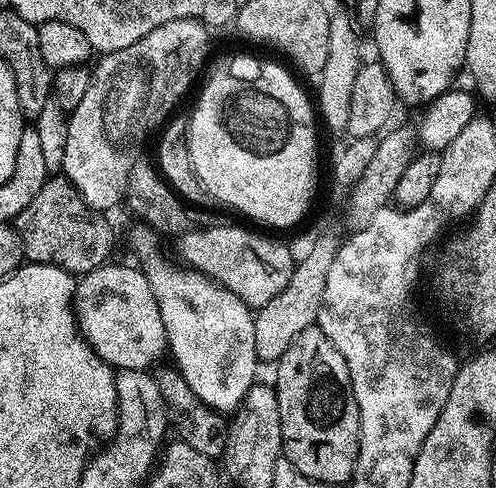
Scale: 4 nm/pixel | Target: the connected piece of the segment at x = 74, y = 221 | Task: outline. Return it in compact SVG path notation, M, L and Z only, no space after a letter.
M63 175L49 176L48 182L30 199L30 207L20 212L18 228L24 240L24 255L29 262L38 265L56 265L60 269L73 275L83 275L98 266L105 264L112 253L112 244L116 237L112 234L112 225L107 221L103 212L94 210L89 206L79 190Z

